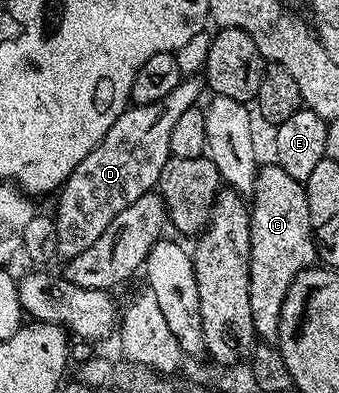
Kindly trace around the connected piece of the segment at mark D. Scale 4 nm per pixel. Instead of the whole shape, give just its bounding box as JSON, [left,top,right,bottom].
[53,76,201,260]

